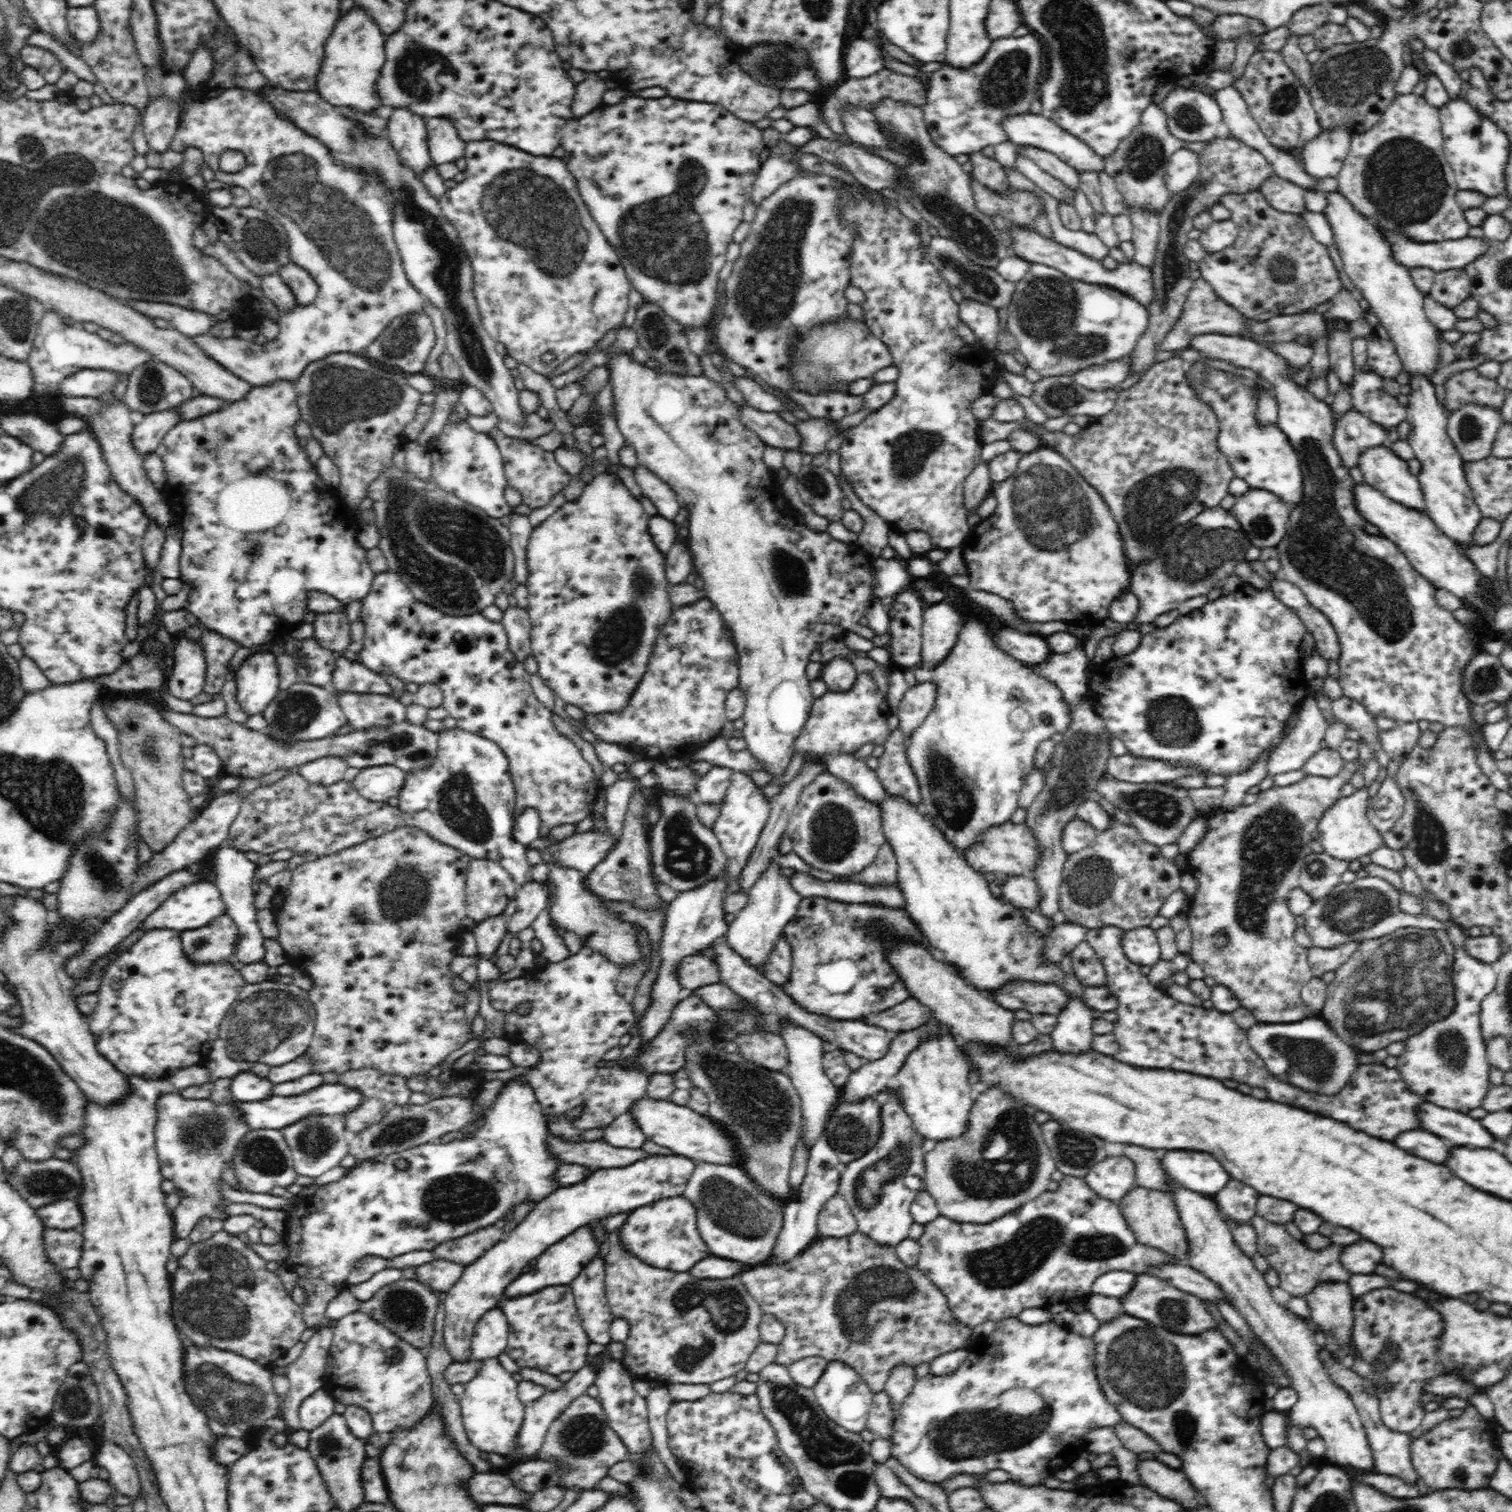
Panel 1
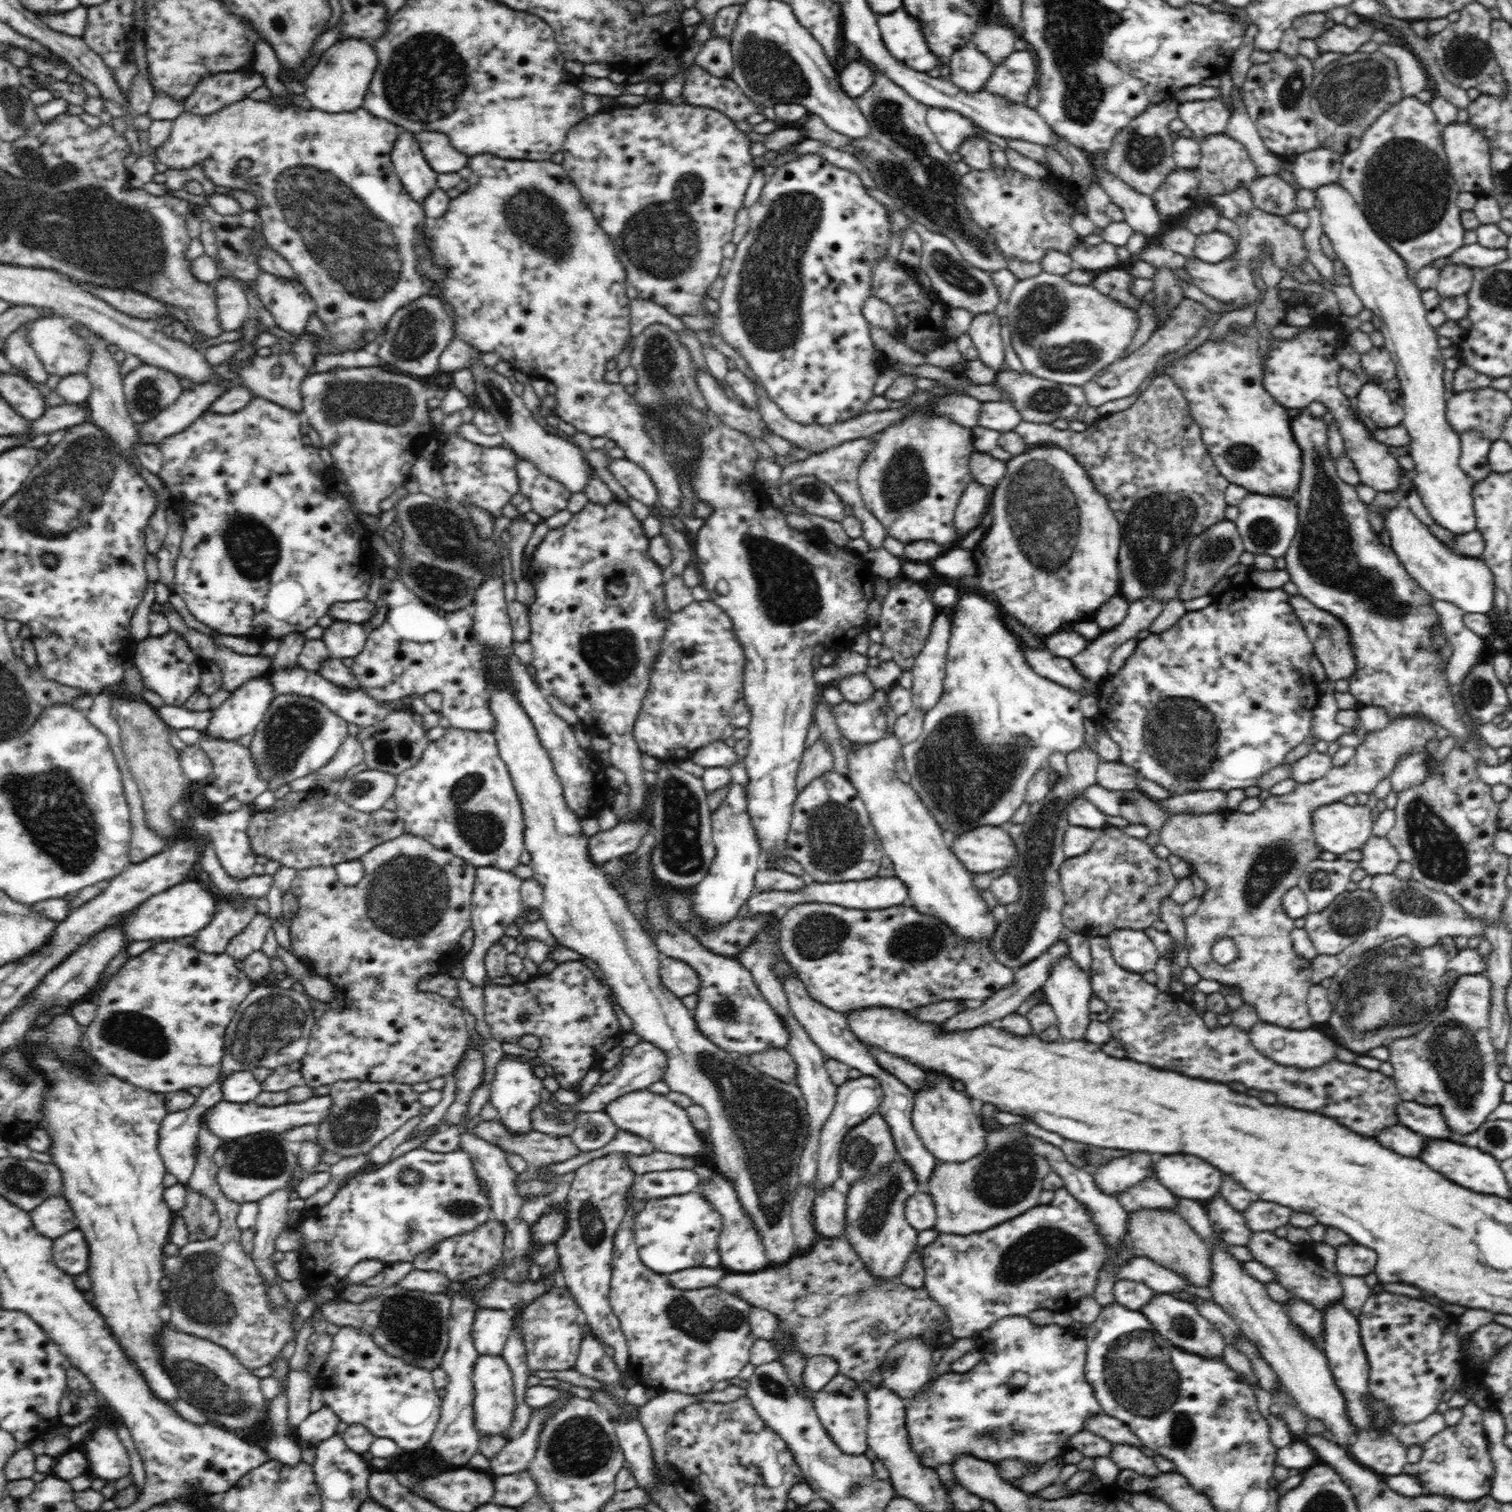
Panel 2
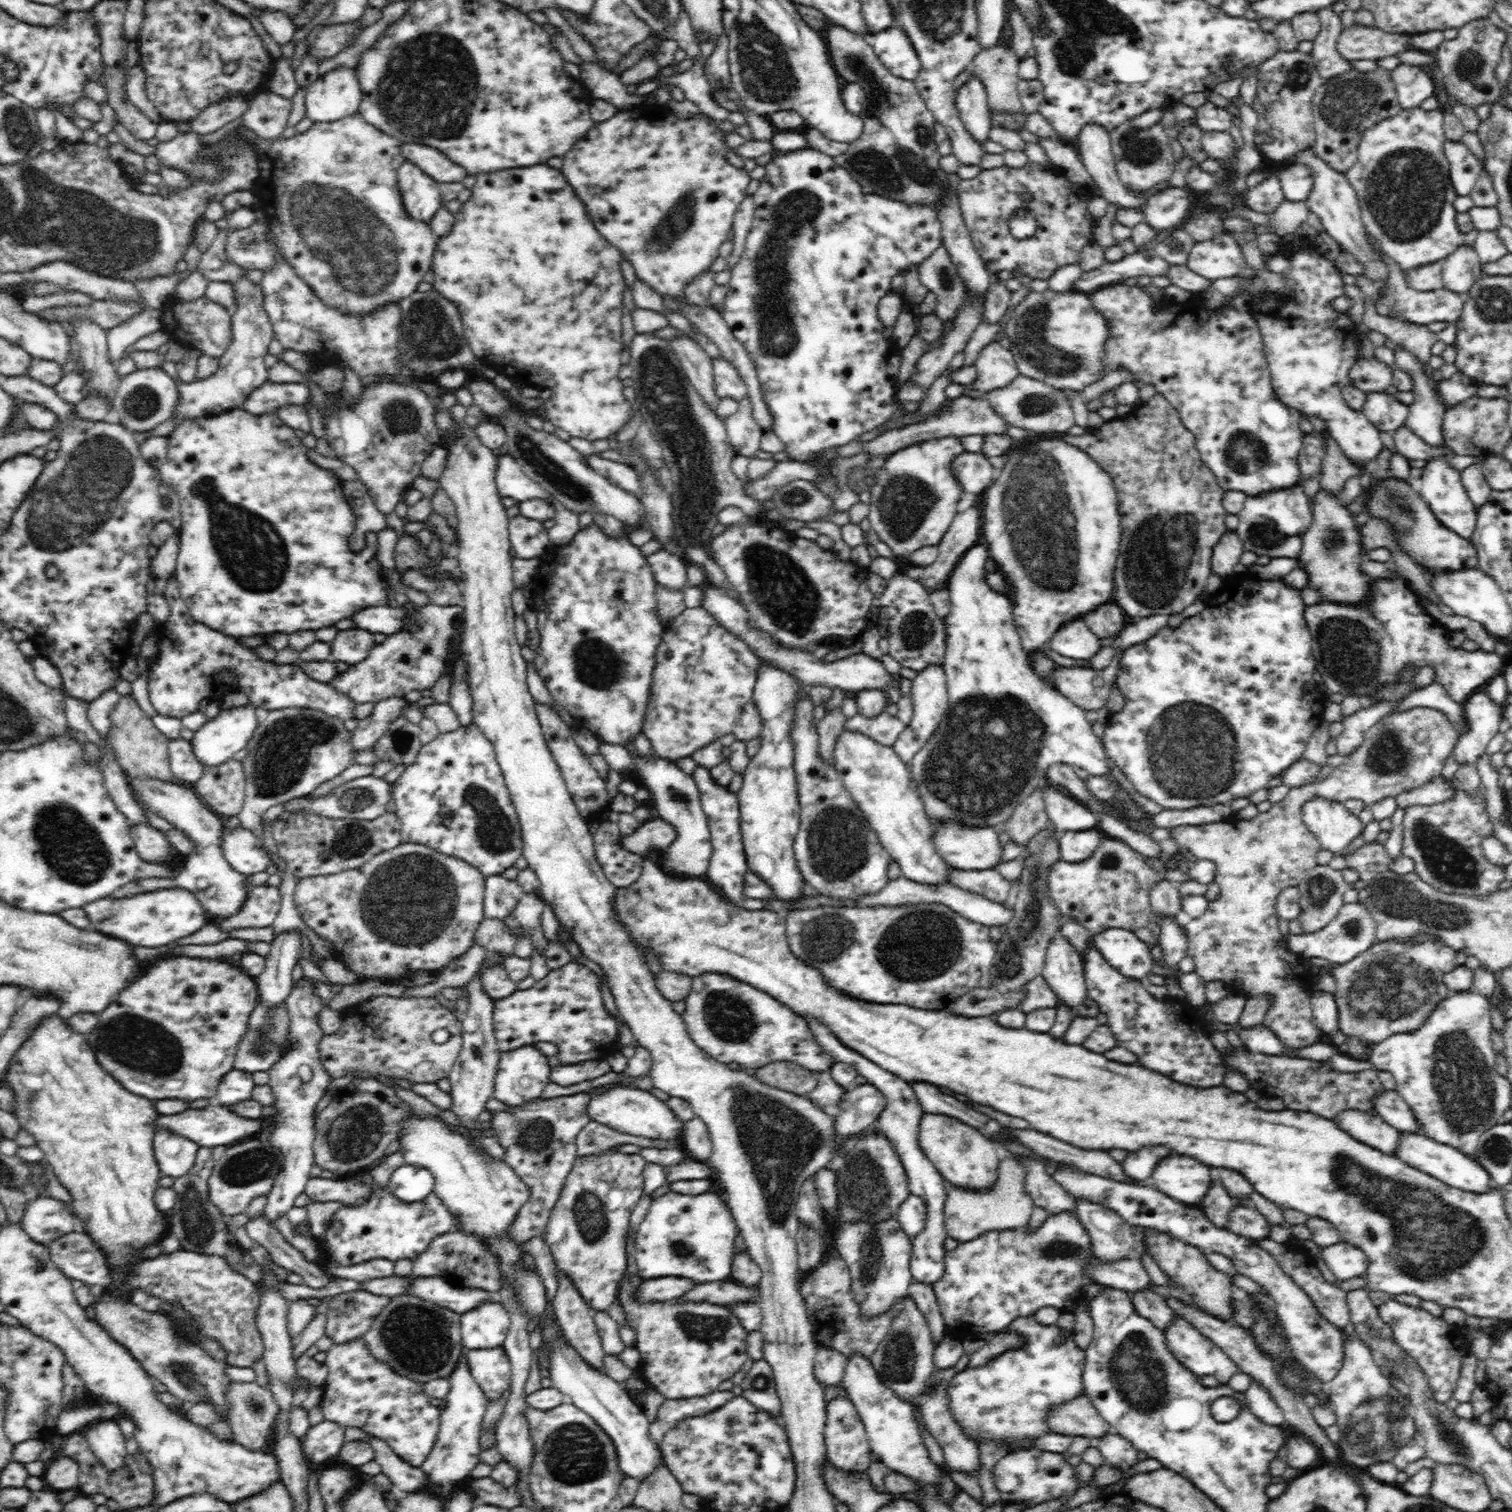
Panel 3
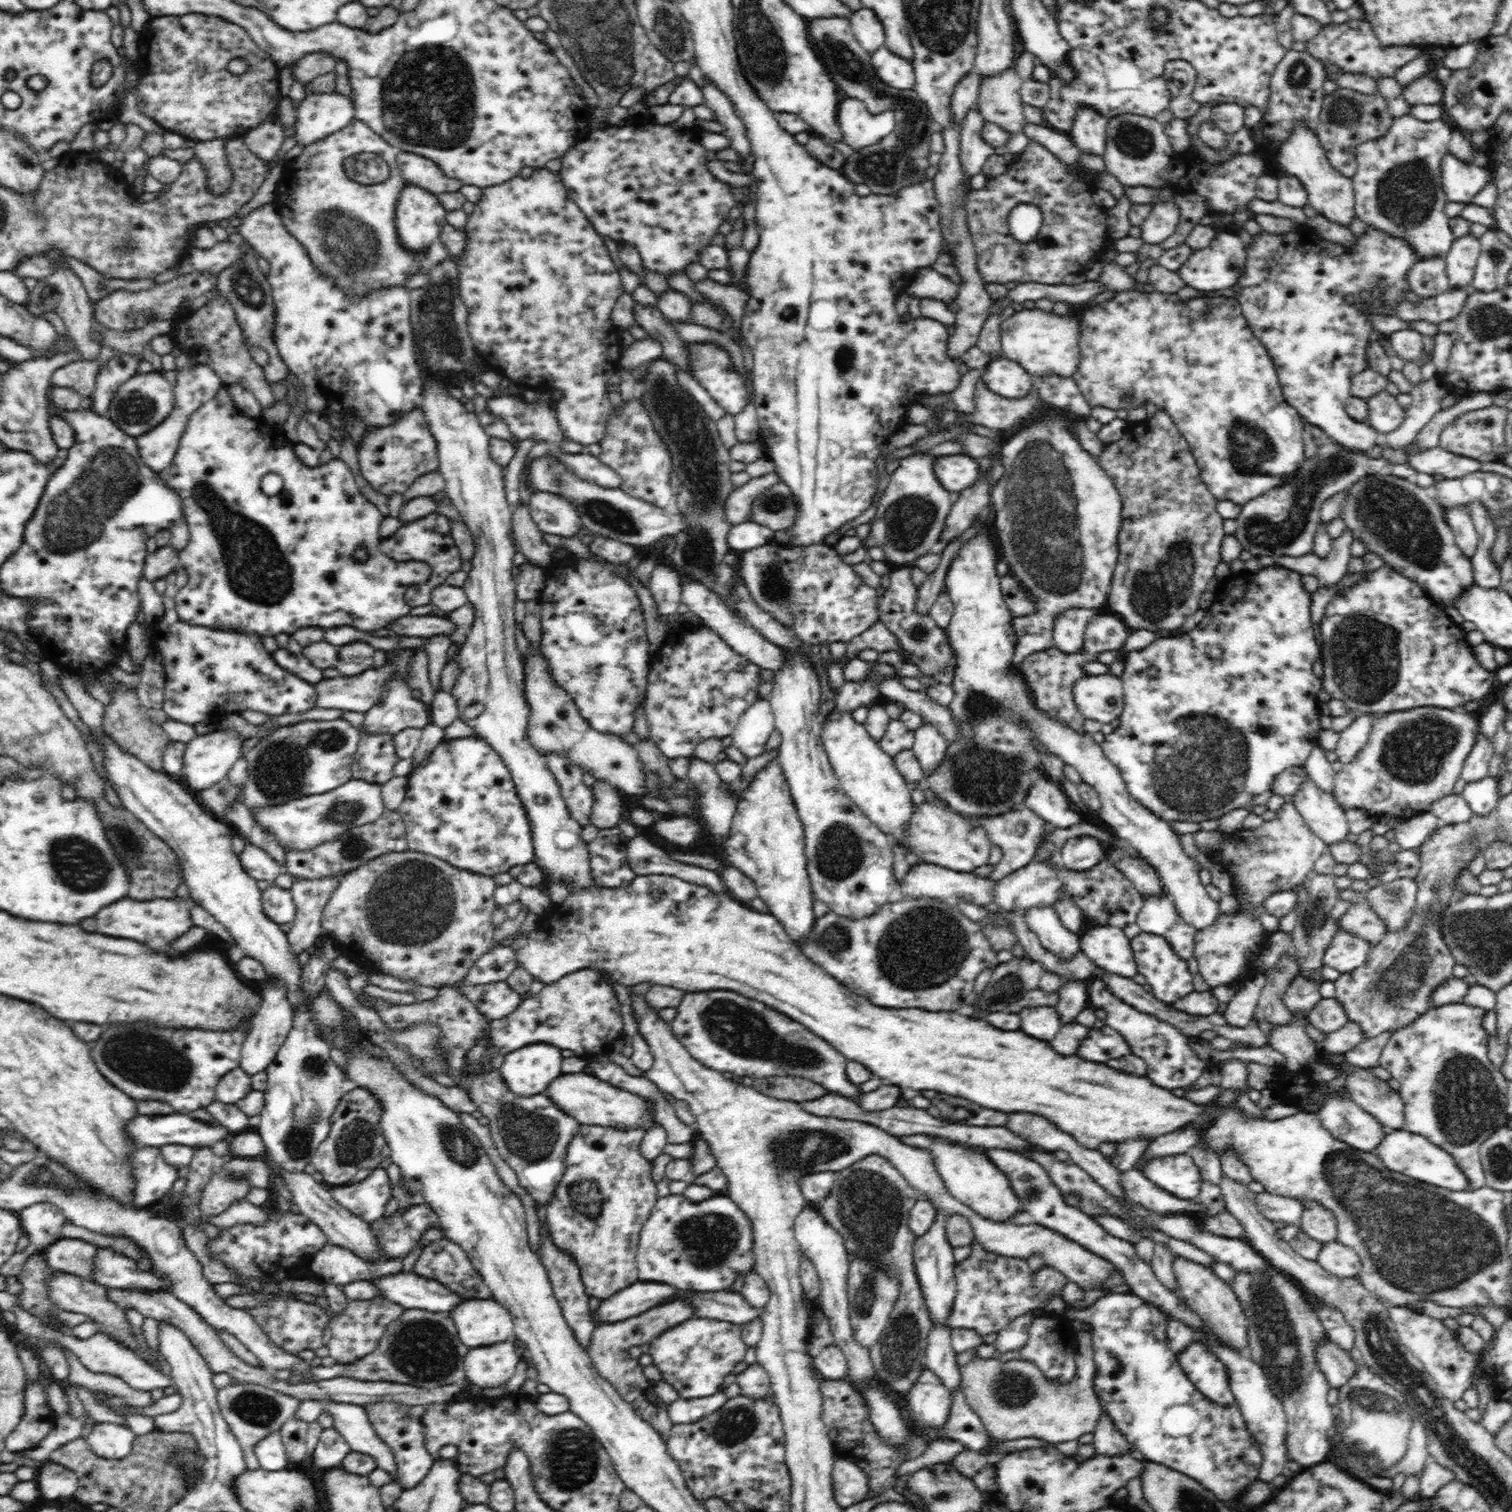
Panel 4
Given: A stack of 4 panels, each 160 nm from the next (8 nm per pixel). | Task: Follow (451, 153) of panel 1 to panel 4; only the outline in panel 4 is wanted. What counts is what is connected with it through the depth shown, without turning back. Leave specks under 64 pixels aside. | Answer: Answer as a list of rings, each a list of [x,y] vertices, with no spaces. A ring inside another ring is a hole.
[[[400,152],[396,161],[400,165],[405,185],[420,187],[432,195],[457,192],[464,185],[462,181],[446,176],[440,166],[427,157]]]

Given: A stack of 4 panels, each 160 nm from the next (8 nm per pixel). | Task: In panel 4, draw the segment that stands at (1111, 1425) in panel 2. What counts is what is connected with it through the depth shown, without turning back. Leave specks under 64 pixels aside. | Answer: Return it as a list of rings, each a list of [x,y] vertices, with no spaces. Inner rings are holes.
[[[1082,1329],[1074,1338],[1075,1377],[1067,1383],[1058,1384],[1050,1382],[1050,1379],[1044,1377],[1044,1373],[1036,1365],[1028,1361],[1001,1362],[996,1357],[988,1360],[975,1357],[961,1368],[963,1395],[968,1406],[979,1416],[986,1432],[995,1442],[1039,1438],[1044,1442],[1057,1444],[1058,1442],[1068,1442],[1068,1440],[1078,1440],[1082,1434],[1094,1432],[1103,1411],[1096,1391],[1094,1391],[1096,1363],[1093,1355],[1091,1332]]]

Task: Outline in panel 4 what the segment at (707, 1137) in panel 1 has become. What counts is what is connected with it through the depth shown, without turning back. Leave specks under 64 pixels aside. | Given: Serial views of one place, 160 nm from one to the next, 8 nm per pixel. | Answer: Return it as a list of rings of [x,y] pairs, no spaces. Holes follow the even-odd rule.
[[[588,1073],[562,1074],[552,1081],[544,1095],[552,1100],[560,1111],[576,1119],[581,1126],[597,1125],[617,1130],[628,1130],[628,1128],[650,1130],[652,1126],[656,1126],[658,1119],[655,1115],[650,1115],[650,1104],[646,1099],[594,1076],[588,1076]]]

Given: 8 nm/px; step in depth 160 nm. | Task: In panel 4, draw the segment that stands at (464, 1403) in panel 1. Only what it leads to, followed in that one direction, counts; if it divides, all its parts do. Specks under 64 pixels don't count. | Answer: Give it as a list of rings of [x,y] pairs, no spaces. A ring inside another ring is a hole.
[[[514,1341],[469,1349],[464,1360],[466,1379],[482,1389],[506,1384],[522,1360]]]

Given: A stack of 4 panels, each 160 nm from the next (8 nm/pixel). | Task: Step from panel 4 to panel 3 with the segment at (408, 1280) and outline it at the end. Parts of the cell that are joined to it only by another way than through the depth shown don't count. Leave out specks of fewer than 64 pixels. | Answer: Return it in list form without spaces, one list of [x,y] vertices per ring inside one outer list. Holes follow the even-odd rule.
[[[410,1275],[407,1294],[431,1300],[442,1308],[464,1314],[480,1304],[491,1301],[492,1292],[483,1288],[460,1288],[440,1277],[416,1277]]]

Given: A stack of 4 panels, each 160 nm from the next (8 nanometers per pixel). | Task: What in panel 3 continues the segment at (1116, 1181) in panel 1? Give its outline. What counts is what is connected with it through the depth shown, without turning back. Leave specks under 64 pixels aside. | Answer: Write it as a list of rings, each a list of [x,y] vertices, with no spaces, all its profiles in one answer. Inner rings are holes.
[[[1152,1146],[1132,1152],[1121,1163],[1124,1175],[1136,1181],[1149,1182],[1156,1165],[1166,1156],[1170,1156],[1170,1150],[1164,1146]]]

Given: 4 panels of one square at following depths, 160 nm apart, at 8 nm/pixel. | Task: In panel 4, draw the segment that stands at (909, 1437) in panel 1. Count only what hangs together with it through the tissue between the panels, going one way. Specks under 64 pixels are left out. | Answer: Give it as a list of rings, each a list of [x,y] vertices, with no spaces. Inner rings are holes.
[[[1045,1316],[1034,1318],[1030,1322],[1027,1343],[1019,1349],[996,1356],[1001,1362],[1024,1360],[1036,1365],[1050,1382],[1067,1383],[1075,1377],[1074,1342],[1069,1342],[1058,1327],[1059,1319]]]

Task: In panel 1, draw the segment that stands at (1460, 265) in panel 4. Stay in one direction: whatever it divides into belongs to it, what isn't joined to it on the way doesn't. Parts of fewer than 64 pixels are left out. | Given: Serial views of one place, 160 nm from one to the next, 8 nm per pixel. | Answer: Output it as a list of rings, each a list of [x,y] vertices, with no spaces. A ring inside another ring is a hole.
[[[1464,269],[1438,272],[1428,294],[1441,305],[1455,307],[1471,296],[1469,277]]]

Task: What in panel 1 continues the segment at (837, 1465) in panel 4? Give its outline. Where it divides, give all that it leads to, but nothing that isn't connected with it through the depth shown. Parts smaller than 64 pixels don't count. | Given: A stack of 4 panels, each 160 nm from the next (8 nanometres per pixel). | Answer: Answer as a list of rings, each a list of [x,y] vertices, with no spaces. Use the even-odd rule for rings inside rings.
[[[830,1361],[822,1376],[813,1386],[815,1400],[822,1407],[824,1414],[850,1432],[862,1432],[867,1428],[867,1418],[872,1408],[873,1391],[852,1367],[840,1362]]]

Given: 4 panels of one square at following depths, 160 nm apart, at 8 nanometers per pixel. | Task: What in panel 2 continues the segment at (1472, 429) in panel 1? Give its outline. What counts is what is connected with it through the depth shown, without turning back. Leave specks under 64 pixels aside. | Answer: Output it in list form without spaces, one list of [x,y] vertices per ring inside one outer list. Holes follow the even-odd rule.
[[[1479,430],[1460,432],[1459,465],[1474,480],[1483,480],[1490,474],[1489,450],[1492,442],[1481,435]]]

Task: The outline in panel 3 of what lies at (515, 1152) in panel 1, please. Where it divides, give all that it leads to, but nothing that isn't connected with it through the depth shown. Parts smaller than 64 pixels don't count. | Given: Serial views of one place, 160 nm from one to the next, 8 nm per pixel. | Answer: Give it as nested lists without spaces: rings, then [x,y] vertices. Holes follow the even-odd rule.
[[[536,1045],[523,1046],[513,1051],[501,1053],[495,1077],[493,1098],[508,1107],[516,1107],[540,1097],[551,1082],[550,1068],[548,1057]],[[373,1183],[372,1194],[364,1204],[342,1206],[327,1225],[325,1240],[319,1246],[319,1262],[334,1261],[344,1266],[375,1258],[392,1262],[416,1258],[436,1236],[457,1231],[458,1226],[456,1217],[452,1217],[437,1194],[430,1192],[424,1200],[404,1202],[390,1193],[388,1187],[379,1188]]]

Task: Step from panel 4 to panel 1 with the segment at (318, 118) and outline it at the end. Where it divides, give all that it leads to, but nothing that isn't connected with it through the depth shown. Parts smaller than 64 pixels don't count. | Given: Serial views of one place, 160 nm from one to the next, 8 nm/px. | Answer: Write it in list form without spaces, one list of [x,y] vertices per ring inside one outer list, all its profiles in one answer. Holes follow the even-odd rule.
[[[353,6],[331,33],[325,44],[323,63],[317,76],[316,94],[332,106],[365,113],[385,112],[375,89],[376,79],[385,63],[386,35],[363,9]]]

